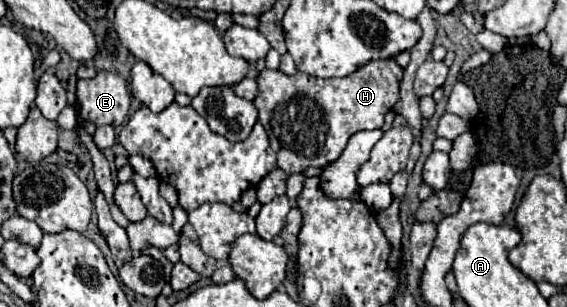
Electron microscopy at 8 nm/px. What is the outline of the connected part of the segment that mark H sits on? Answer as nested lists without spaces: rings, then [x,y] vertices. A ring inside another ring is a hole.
[[[394,59],[370,61],[348,77],[340,79],[320,79],[308,73],[296,71],[294,75],[284,75],[282,71],[264,69],[258,73],[258,95],[254,105],[258,109],[258,121],[270,131],[270,147],[274,147],[278,155],[278,167],[286,173],[302,173],[308,167],[326,167],[342,155],[348,145],[348,139],[358,131],[380,129],[384,125],[386,113],[400,99],[400,83],[404,77],[404,69]]]

